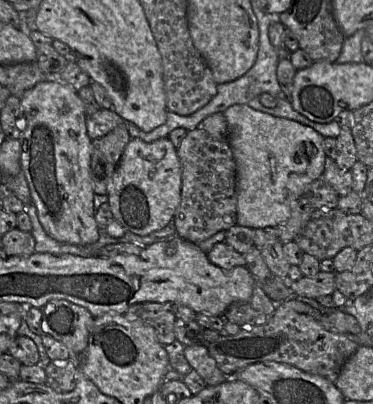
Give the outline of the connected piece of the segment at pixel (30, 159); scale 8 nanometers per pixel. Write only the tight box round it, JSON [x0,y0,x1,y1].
[19,80,101,245]

